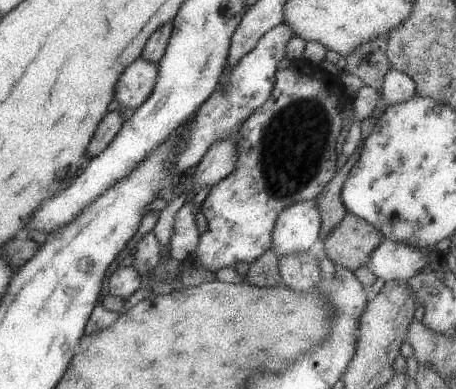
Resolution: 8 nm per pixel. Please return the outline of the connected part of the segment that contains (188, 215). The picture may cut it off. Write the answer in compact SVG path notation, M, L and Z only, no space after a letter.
M192 200L185 201L179 209L170 238L170 256L178 261L191 258L200 241L200 233L195 223L195 215L200 212Z

